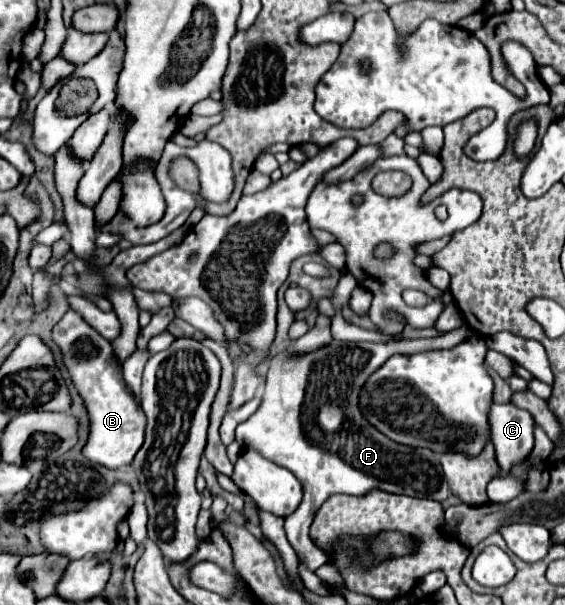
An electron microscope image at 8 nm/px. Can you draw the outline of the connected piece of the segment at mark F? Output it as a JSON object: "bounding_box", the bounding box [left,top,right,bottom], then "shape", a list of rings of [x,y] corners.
{"bounding_box":[236,325,468,571],"shape":[[[462,325],[446,335],[430,339],[388,343],[332,341],[328,347],[302,357],[284,353],[270,361],[262,405],[252,417],[236,427],[236,441],[242,447],[256,449],[266,459],[280,463],[300,479],[304,499],[298,509],[286,517],[284,529],[290,545],[304,559],[310,571],[316,571],[328,561],[328,555],[312,543],[308,527],[320,505],[330,495],[344,493],[360,497],[372,489],[380,489],[394,495],[426,497],[434,501],[444,501],[448,497],[450,491],[438,455],[430,449],[416,449],[396,443],[372,427],[360,411],[360,391],[366,379],[392,355],[452,349],[466,339],[466,333],[468,329]]]}

